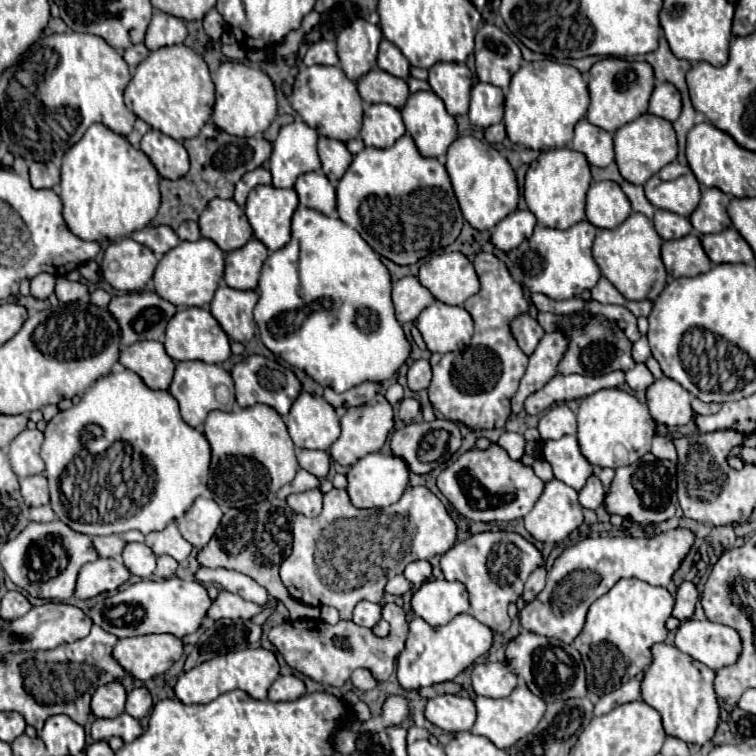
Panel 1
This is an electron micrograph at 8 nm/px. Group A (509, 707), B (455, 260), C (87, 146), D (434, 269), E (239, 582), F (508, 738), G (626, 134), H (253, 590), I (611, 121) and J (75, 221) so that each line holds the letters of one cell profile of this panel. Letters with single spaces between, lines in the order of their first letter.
A F
B D
C J
E H
G
I

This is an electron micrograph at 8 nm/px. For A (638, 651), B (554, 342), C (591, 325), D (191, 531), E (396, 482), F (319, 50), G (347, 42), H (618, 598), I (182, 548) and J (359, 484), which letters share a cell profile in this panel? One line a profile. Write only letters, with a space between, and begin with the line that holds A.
A H
B
C
D
E J
F
G
I

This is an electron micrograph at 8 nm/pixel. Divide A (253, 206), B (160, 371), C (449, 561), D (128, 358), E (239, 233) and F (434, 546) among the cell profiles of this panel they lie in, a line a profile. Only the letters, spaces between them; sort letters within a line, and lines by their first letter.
A
B D
C
E
F

